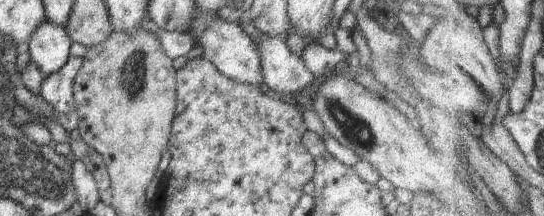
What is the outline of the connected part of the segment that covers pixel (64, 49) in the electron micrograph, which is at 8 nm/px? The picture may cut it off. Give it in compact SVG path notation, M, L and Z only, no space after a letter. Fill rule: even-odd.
M46 19L41 22L41 26L37 26L26 49L30 53L30 60L39 66L44 76L49 76L65 66L65 62L69 60L71 44L71 38L64 27L55 26Z

